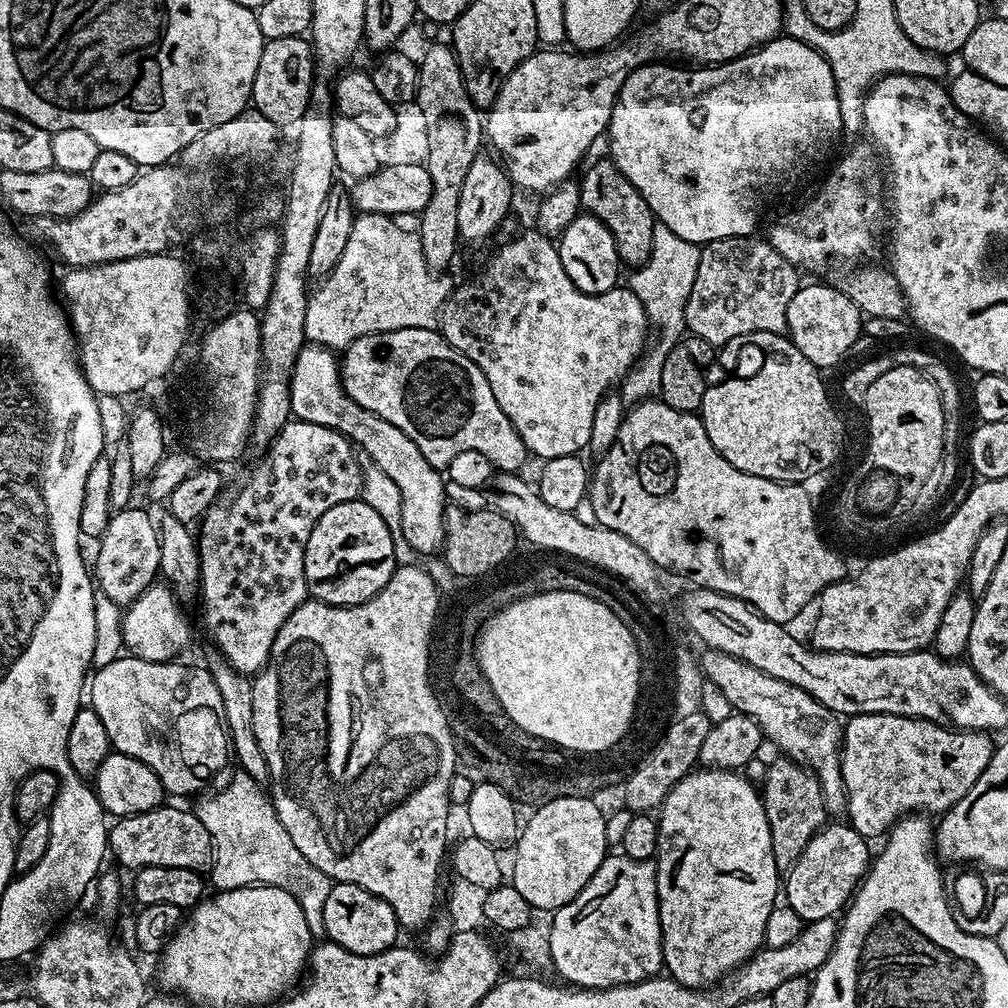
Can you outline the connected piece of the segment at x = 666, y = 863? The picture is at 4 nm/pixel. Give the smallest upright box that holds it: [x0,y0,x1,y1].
[655,768,782,989]

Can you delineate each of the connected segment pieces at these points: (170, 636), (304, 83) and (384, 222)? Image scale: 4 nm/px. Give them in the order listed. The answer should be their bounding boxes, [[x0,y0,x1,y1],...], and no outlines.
[[122,583,192,664],[251,36,314,126],[304,212,450,350]]

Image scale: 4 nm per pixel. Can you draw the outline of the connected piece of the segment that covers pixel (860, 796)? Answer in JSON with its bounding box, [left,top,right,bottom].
[840,712,994,838]

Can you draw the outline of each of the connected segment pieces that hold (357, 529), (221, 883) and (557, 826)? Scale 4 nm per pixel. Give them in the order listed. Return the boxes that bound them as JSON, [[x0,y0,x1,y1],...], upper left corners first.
[[304,498,397,604],[194,771,334,933],[510,796,610,914]]

